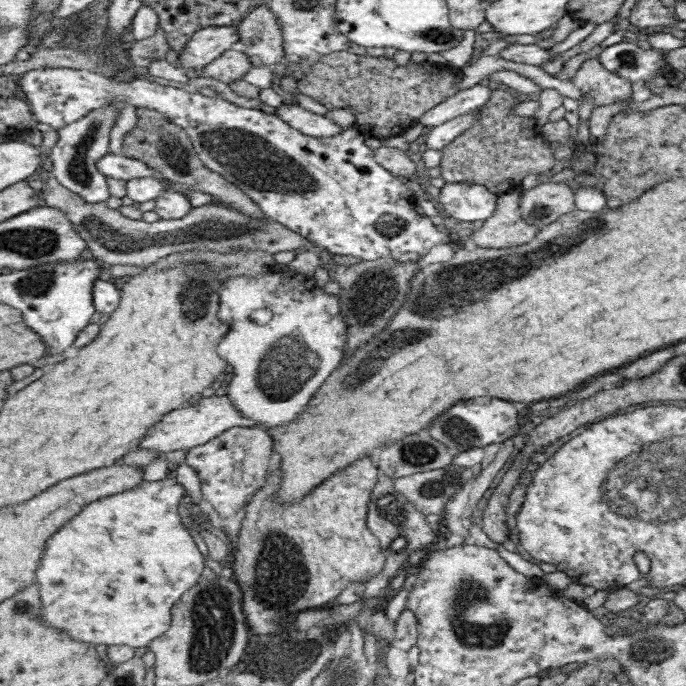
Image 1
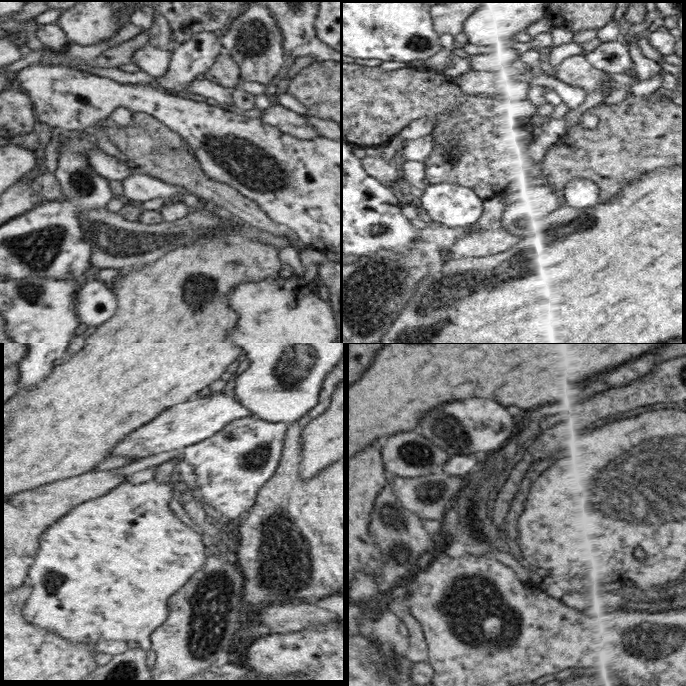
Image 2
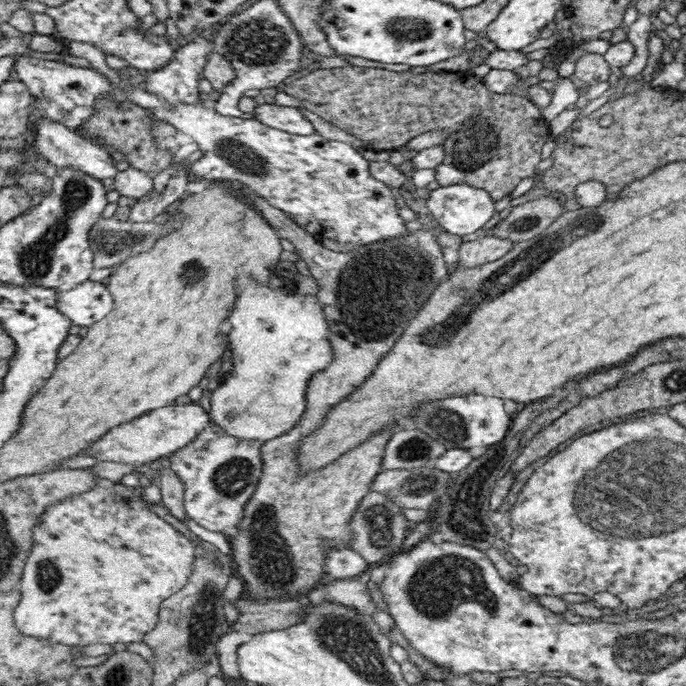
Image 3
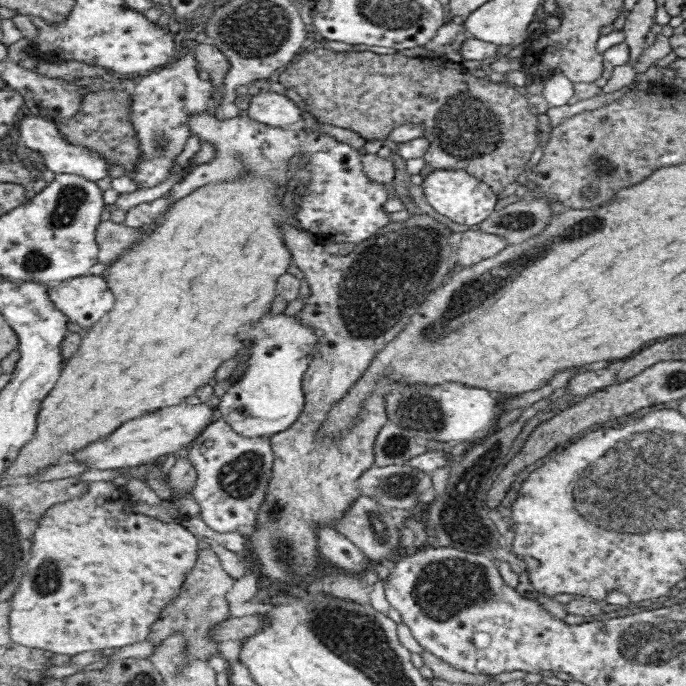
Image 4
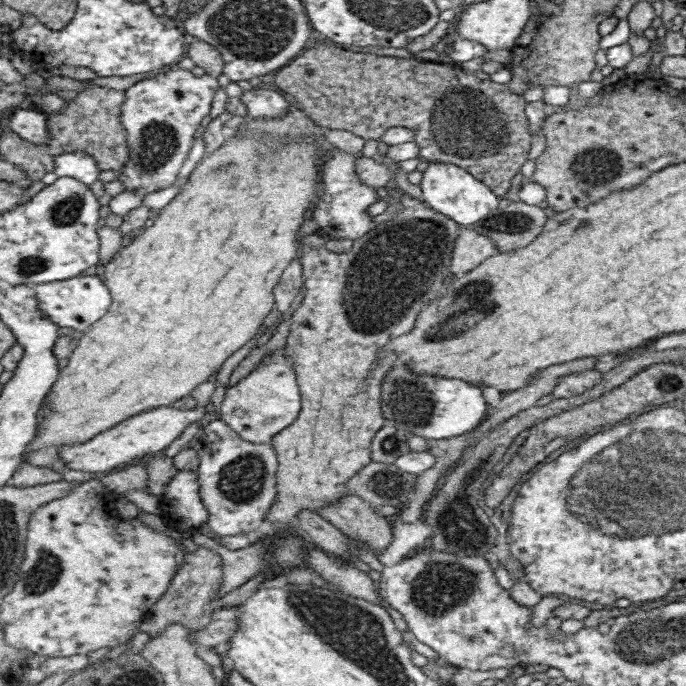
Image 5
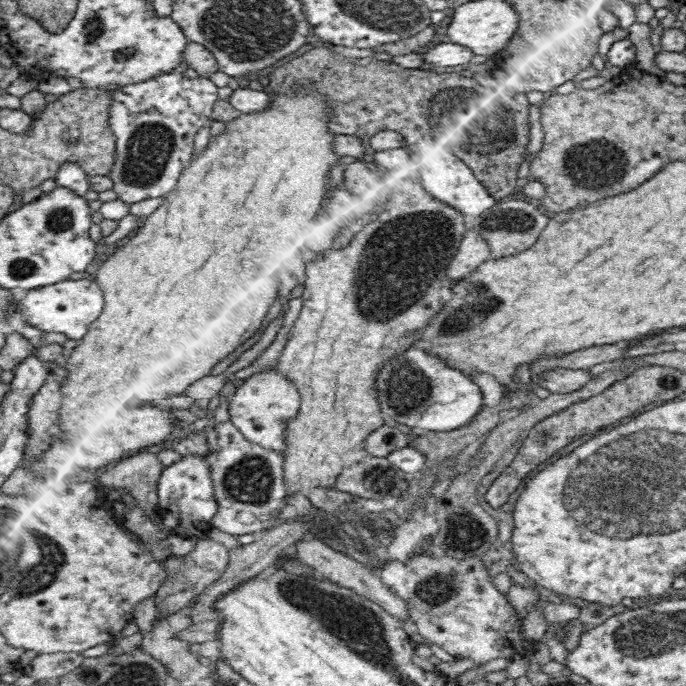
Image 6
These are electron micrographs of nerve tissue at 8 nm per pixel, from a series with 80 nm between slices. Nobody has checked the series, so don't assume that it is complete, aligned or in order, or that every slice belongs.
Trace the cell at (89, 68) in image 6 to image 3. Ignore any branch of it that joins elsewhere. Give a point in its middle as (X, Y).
(101, 15)

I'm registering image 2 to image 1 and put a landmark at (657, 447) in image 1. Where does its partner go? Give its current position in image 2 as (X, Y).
(659, 449)

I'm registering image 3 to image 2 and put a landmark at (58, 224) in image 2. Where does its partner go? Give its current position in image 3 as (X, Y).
(55, 229)

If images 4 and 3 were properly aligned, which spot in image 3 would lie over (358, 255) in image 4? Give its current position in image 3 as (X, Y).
(356, 253)

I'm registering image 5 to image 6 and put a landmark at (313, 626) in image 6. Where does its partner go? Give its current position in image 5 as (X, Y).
(310, 629)

